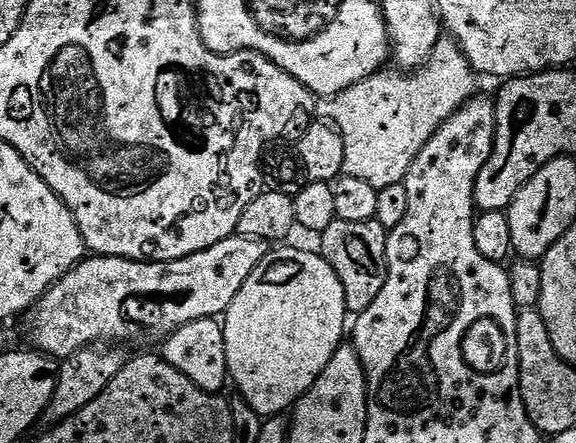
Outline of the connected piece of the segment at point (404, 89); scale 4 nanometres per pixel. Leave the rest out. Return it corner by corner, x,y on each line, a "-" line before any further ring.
448,37
438,40
424,67
397,74
401,75
392,75
389,69
382,69
376,75
359,81
359,85
343,89
343,93
317,99
316,114
336,127
343,137
344,174
359,177
359,181
367,181
367,185
378,189
404,183
407,169
411,169
418,153
443,124
465,106
466,101
478,94
478,72
473,70
461,48

